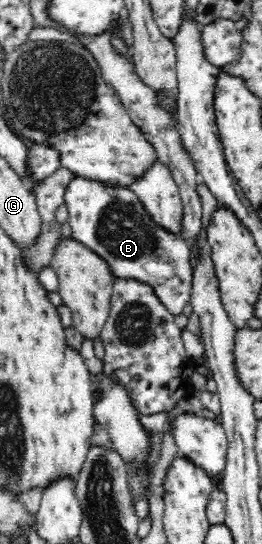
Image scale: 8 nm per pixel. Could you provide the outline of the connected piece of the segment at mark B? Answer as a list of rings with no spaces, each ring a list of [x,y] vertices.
[[[77,177],[67,189],[64,200],[69,210],[71,238],[103,257],[116,278],[137,278],[151,284],[169,312],[181,314],[191,300],[194,278],[187,242],[159,228],[129,187]]]

